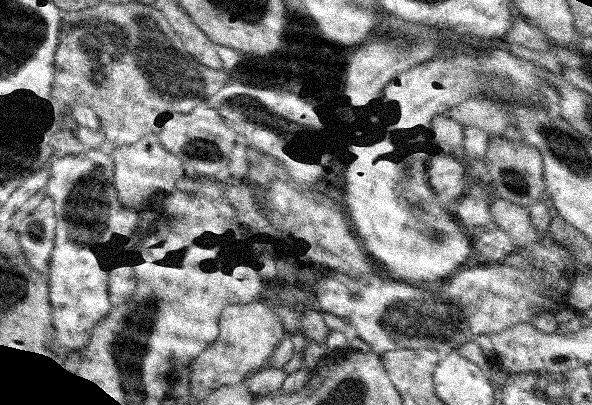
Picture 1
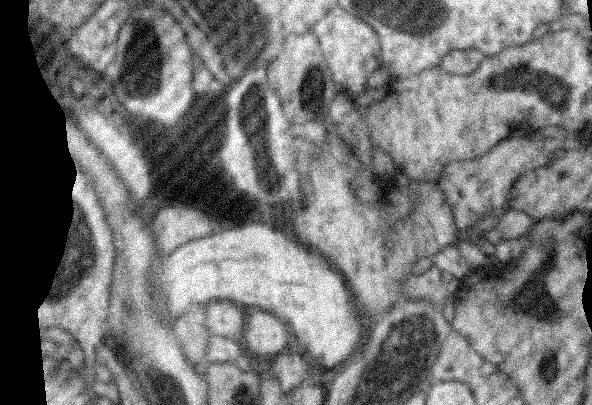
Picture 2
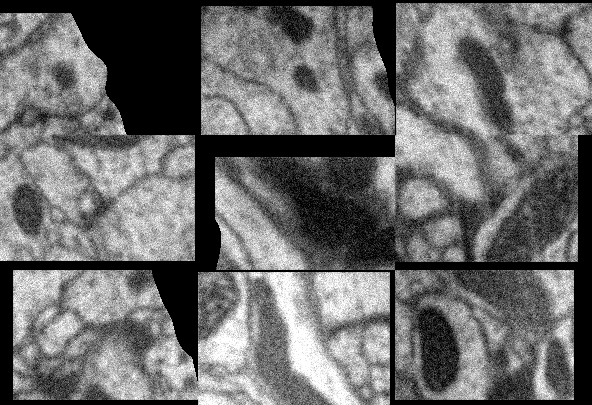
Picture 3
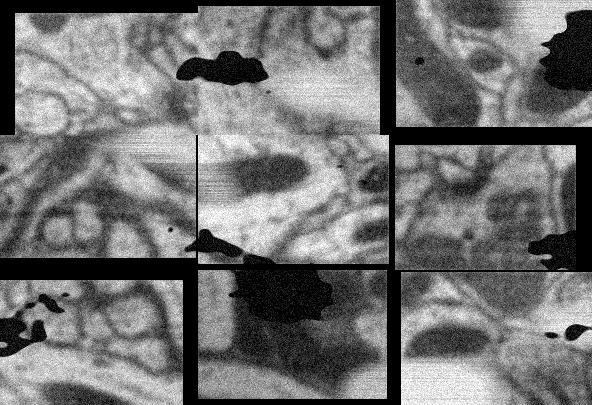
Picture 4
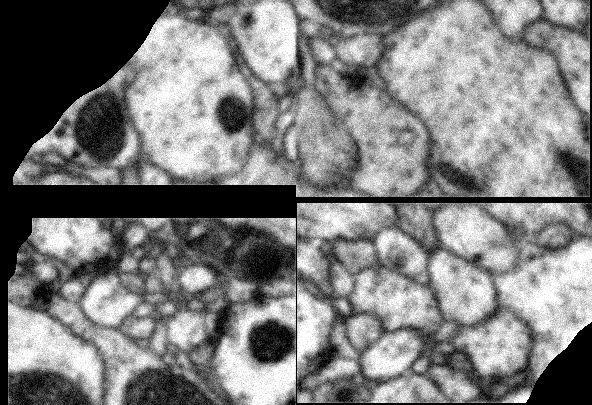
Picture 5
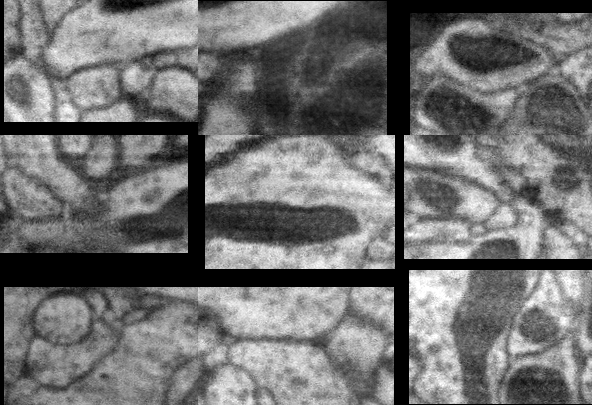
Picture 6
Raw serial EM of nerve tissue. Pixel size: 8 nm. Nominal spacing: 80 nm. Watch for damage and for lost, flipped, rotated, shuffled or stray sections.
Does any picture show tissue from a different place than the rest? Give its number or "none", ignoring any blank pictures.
5

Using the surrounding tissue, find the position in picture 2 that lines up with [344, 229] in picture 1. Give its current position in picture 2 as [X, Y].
[342, 254]

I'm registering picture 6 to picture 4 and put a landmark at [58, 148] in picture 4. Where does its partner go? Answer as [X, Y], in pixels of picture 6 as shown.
[78, 218]

